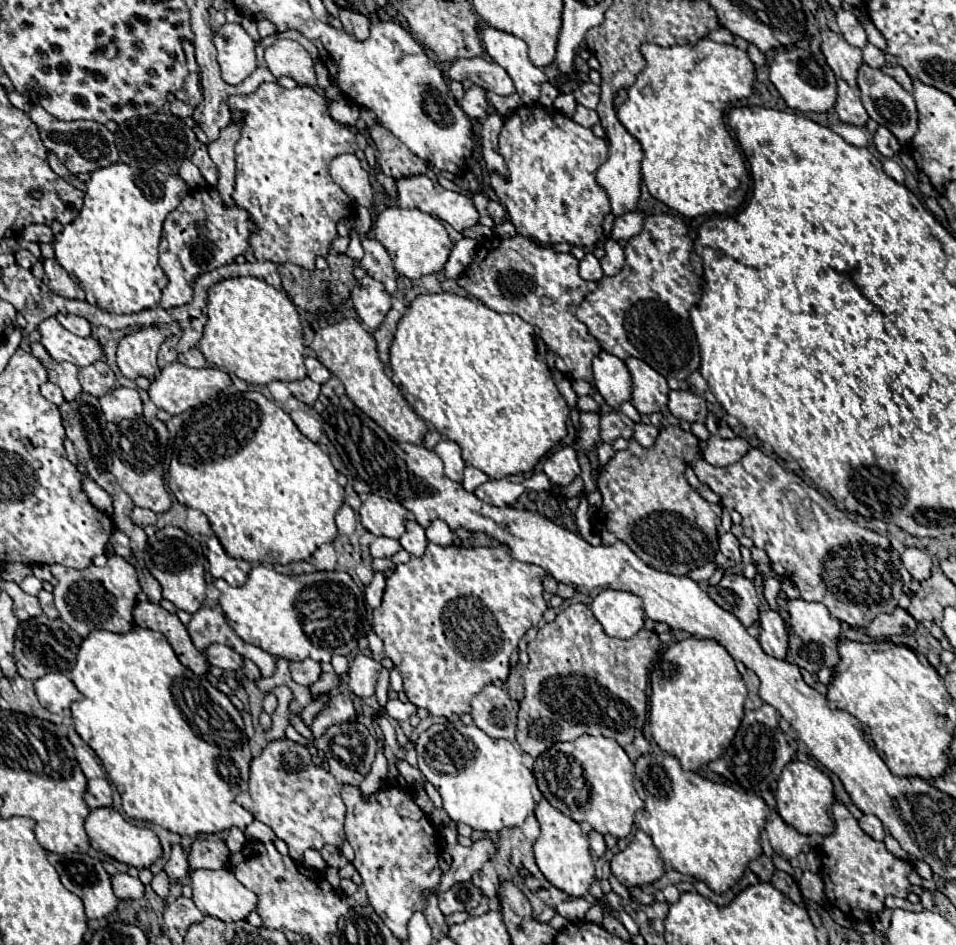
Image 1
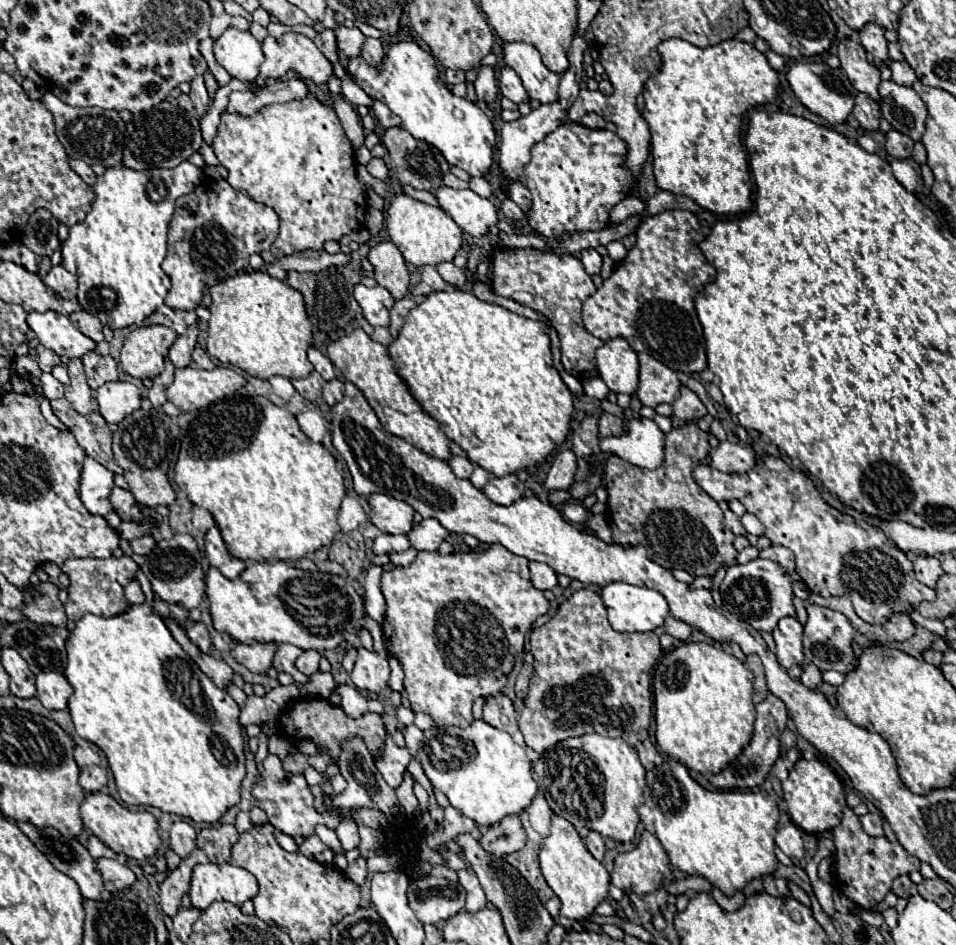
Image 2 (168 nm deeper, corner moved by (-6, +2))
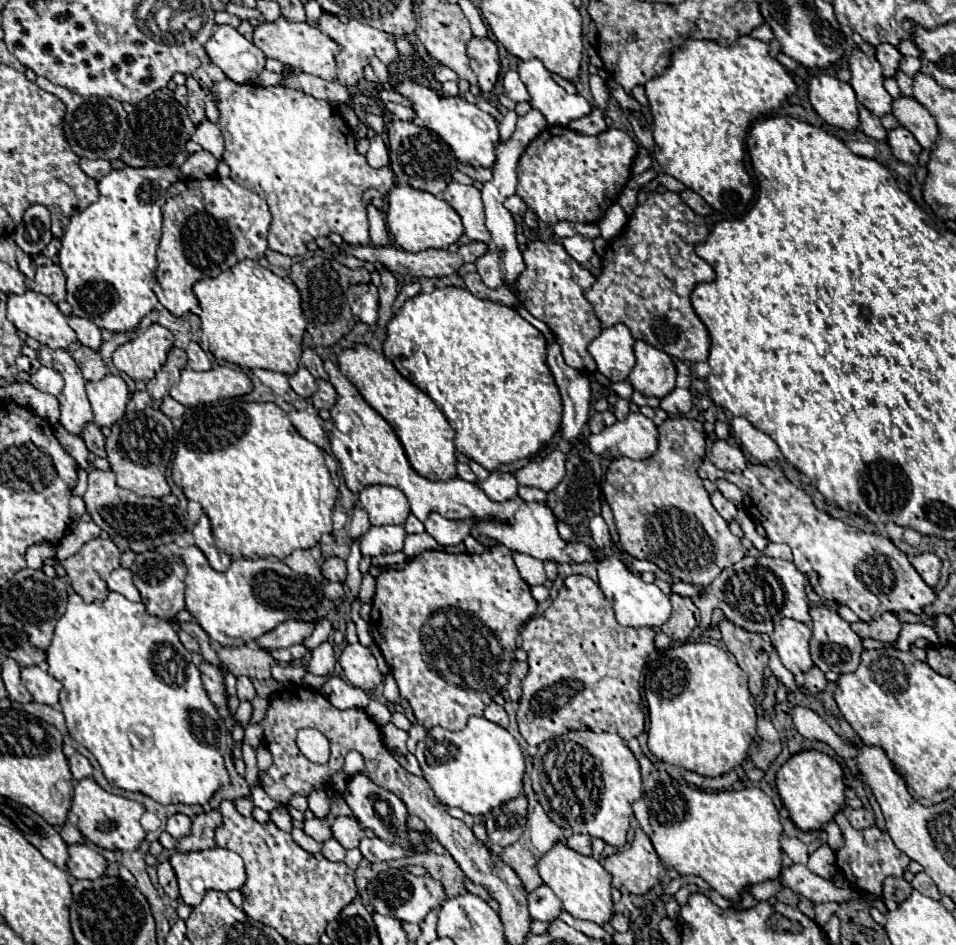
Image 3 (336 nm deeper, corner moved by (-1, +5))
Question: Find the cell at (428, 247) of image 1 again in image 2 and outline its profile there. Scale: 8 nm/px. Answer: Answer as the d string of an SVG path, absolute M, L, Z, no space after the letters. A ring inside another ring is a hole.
M405 193L393 197L387 209L387 233L397 245L397 249L403 253L405 261L417 269L423 265L439 265L443 261L453 261L465 241L463 229L441 207L421 203Z

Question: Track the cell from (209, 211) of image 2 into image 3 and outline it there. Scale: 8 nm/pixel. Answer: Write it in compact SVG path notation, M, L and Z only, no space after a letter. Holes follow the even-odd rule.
M182 178L168 188L166 204L164 204L164 226L162 238L156 252L158 270L156 270L156 286L154 294L160 304L168 308L174 316L184 316L198 306L198 298L194 296L194 284L202 278L216 278L220 272L228 270L240 260L252 258L258 260L264 256L268 248L268 228L272 222L272 214L264 198L254 194L252 190L236 184L232 178L204 178L192 180Z

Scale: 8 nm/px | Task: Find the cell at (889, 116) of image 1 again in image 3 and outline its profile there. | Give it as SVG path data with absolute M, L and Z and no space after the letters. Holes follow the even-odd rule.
M898 96L892 102L892 114L900 122L900 126L904 126L906 130L912 132L912 136L920 142L922 148L930 150L934 146L938 128L936 128L934 118L930 116L930 112L920 102L916 102L914 98L908 98L908 96Z

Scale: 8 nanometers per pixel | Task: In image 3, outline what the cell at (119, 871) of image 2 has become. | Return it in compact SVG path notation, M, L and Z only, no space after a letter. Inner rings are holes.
M76 844L70 846L70 860L68 860L68 870L74 878L82 880L98 880L106 874L106 860L102 854L98 854L94 848L84 846L84 844Z

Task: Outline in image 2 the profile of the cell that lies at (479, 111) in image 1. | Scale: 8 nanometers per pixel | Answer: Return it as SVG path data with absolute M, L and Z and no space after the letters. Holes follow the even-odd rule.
M481 65L479 67L477 79L475 79L475 91L477 91L479 103L489 105L491 101L495 101L499 87L497 87L497 79L495 79L495 69L493 67L489 67L489 65Z

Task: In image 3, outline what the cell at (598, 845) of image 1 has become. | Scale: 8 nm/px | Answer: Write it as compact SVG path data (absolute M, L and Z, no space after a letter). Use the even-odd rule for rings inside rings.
M574 834L566 844L584 856L592 856L592 838L588 834Z

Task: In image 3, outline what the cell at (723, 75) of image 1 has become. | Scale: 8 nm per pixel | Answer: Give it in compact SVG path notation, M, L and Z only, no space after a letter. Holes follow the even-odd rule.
M742 36L738 38L734 44L730 46L720 46L718 42L700 42L700 40L686 40L682 46L678 46L676 50L672 50L672 58L670 58L670 66L656 78L648 80L644 84L644 90L646 90L646 96L648 96L648 102L650 102L650 112L652 112L652 134L654 134L654 142L656 142L656 162L660 164L660 168L664 170L664 174L680 180L686 188L694 190L696 194L700 194L714 210L722 212L724 216L732 216L732 218L742 218L746 216L748 210L728 210L730 208L730 194L732 194L732 208L736 206L748 206L754 198L754 186L750 184L750 176L746 172L746 166L744 166L744 136L746 136L746 128L756 120L760 118L762 114L766 112L772 112L776 110L788 96L792 96L796 92L796 84L794 80L790 78L790 74L786 72L786 68L782 64L778 64L770 54L768 54L768 44L760 42L760 40L754 40L750 36Z

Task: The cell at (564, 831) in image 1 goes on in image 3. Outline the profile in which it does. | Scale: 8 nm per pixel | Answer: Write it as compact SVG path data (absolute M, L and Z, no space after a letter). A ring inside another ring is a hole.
M556 842L540 860L538 872L546 886L554 890L554 894L562 900L566 912L580 920L592 920L596 924L604 924L612 918L612 898L610 898L610 882L612 876L602 868L602 864L592 856L582 856L576 850L568 848L564 842Z

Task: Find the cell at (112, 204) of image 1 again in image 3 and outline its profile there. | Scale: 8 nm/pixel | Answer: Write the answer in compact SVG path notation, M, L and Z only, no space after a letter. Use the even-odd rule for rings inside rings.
M124 166L122 170L112 170L98 182L100 200L90 204L84 212L76 214L64 236L62 248L58 252L60 266L66 274L68 284L68 304L72 306L72 314L80 318L92 320L98 328L106 328L110 332L128 332L140 324L140 320L150 314L158 304L152 292L152 284L156 282L156 250L162 236L162 206L166 204L168 188L180 180L182 172L176 166L162 168L132 168Z

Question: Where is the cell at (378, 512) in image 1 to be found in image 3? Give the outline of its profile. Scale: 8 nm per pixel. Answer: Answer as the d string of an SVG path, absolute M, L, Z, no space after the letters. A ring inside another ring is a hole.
M368 486L358 494L358 498L374 526L402 526L410 514L408 500L398 488Z

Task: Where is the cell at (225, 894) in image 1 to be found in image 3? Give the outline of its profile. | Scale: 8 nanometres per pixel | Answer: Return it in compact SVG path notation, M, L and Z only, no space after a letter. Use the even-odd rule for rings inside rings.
M210 848L206 852L188 852L188 854L172 854L170 864L178 876L178 886L180 886L180 898L188 906L198 906L204 898L206 890L240 890L246 882L246 870L244 862L236 852L224 850L224 848Z

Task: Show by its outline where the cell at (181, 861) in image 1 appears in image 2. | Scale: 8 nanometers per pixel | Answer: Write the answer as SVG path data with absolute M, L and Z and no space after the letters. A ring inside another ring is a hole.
M177 821L177 823L173 823L169 835L171 835L169 847L171 847L179 857L187 857L187 855L195 849L197 829L195 829L189 821Z

